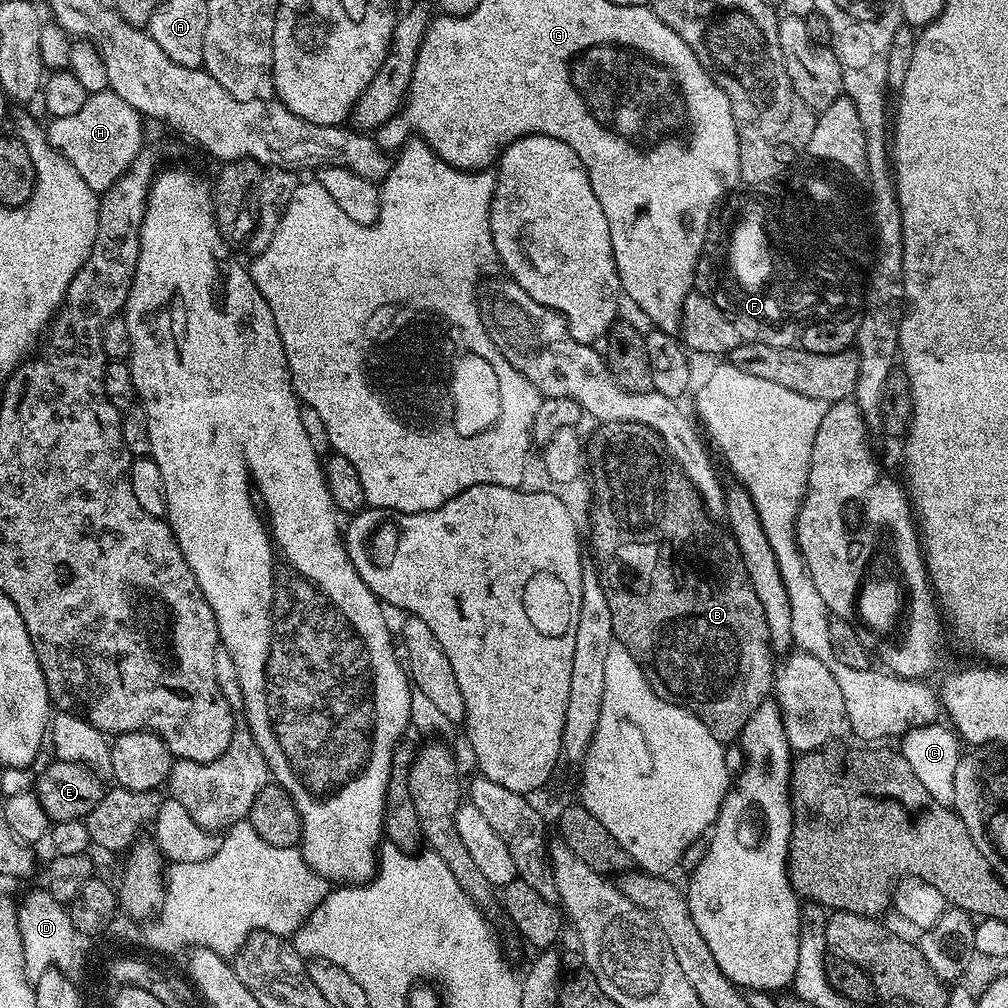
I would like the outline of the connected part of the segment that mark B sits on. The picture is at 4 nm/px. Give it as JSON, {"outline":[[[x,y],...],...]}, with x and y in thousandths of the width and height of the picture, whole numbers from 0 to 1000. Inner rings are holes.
{"outline":[[[605,419],[595,421],[592,429],[581,437],[581,456],[587,459],[587,552],[589,563],[595,568],[595,579],[599,582],[601,598],[605,601],[605,617],[610,638],[619,643],[633,657],[637,669],[645,677],[649,688],[653,692],[665,694],[676,702],[688,706],[691,712],[719,740],[733,735],[734,725],[746,711],[748,704],[759,697],[768,687],[768,640],[764,633],[764,625],[760,621],[760,609],[756,605],[756,597],[752,597],[752,589],[748,589],[748,581],[740,569],[738,555],[735,554],[727,536],[721,527],[713,528],[694,497],[692,486],[681,474],[679,469],[659,444],[658,438],[649,427],[629,419]]]}

